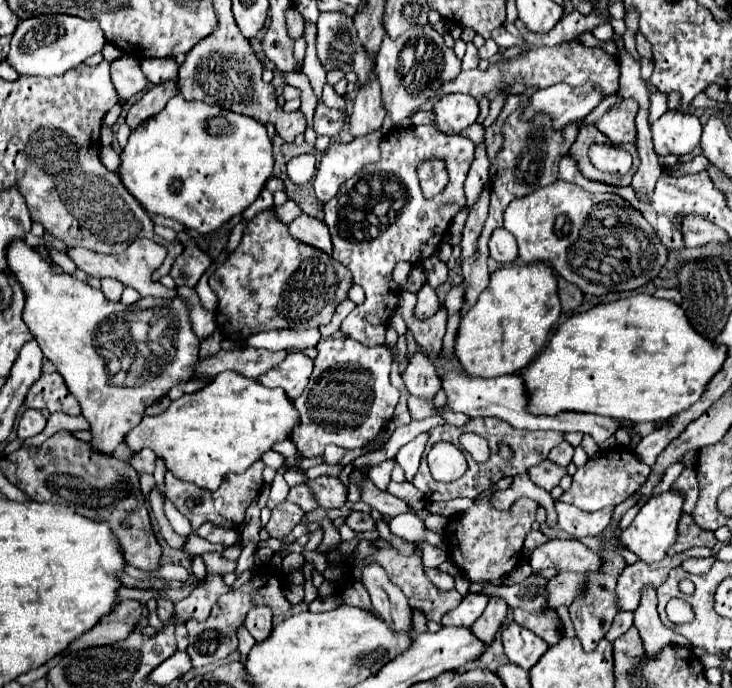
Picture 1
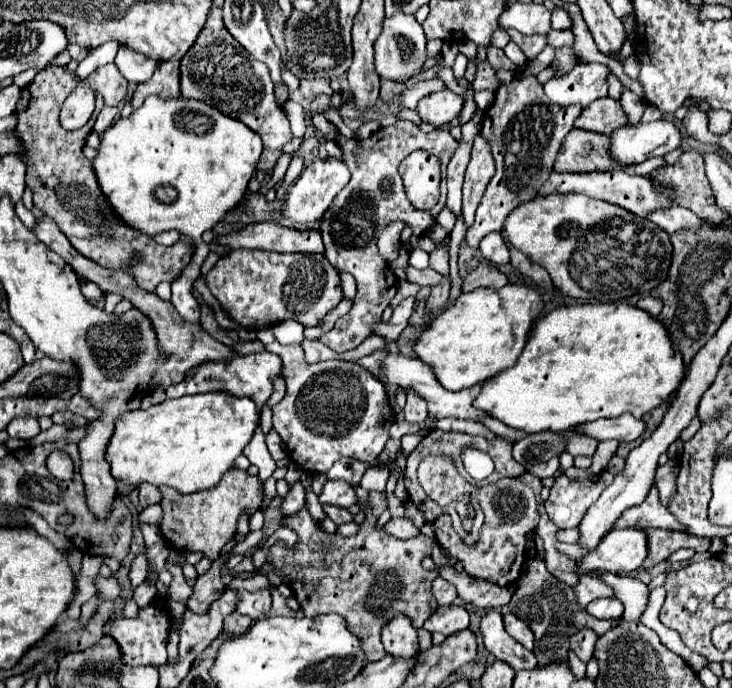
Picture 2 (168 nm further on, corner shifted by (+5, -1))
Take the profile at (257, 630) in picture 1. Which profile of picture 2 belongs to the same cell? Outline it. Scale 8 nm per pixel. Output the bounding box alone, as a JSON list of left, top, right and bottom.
[237,591,271,621]

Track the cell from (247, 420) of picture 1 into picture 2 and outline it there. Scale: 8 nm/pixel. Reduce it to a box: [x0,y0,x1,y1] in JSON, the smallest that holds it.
[107,391,261,493]

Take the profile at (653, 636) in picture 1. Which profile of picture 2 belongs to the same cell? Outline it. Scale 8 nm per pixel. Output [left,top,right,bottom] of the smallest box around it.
[591,571,649,621]

